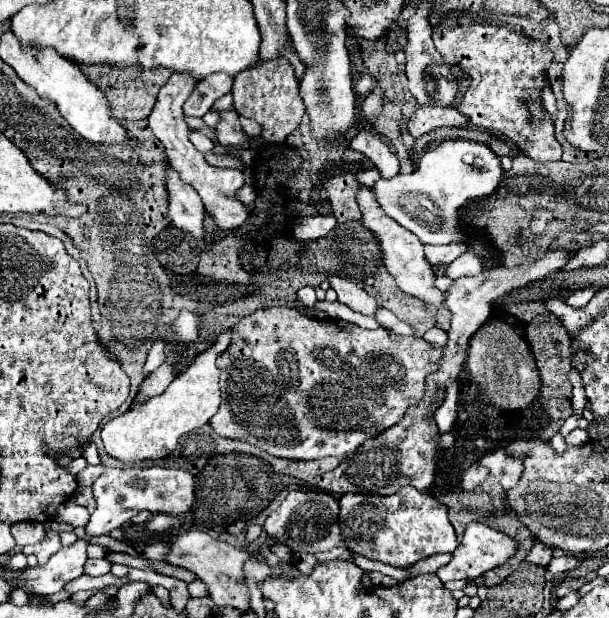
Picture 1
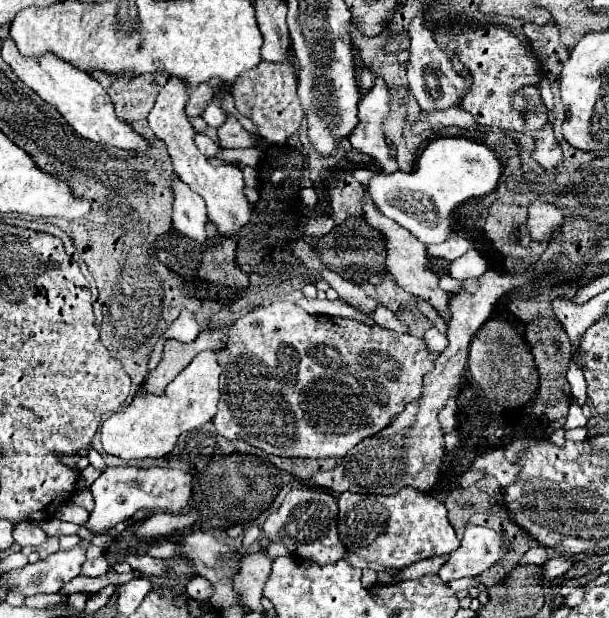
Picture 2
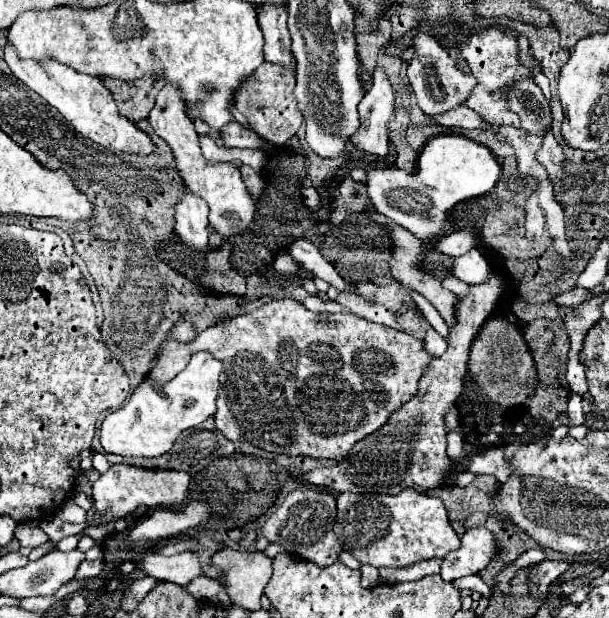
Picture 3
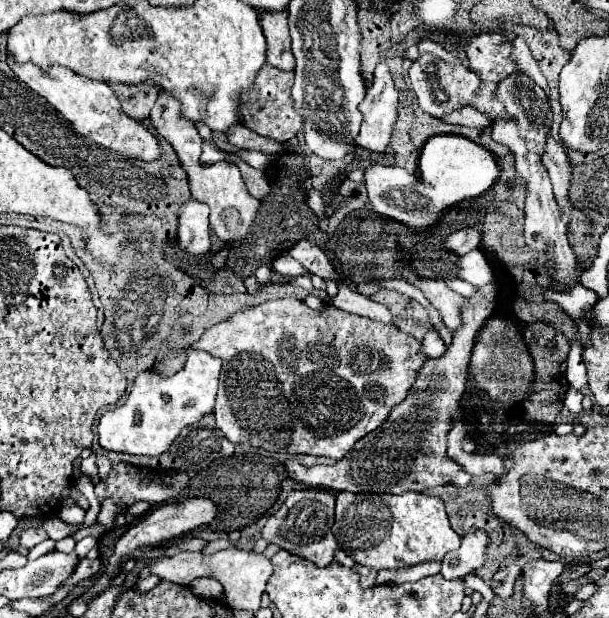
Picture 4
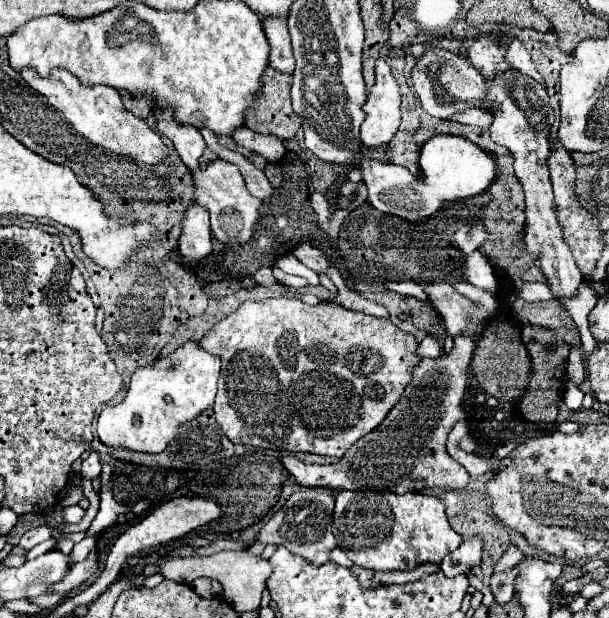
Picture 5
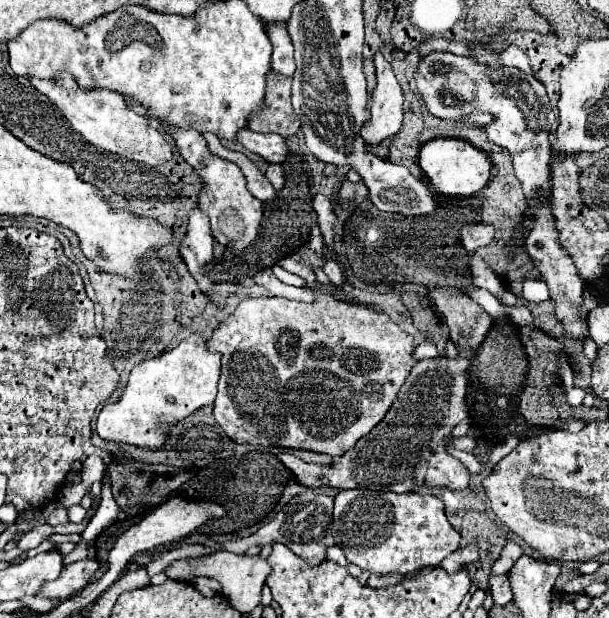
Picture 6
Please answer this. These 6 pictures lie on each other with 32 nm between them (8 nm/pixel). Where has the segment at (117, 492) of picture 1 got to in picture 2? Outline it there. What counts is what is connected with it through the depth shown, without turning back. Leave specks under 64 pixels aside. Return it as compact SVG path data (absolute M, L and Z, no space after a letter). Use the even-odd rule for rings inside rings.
M114 466L102 472L102 476L90 486L90 492L94 496L94 512L90 514L86 528L90 532L102 532L118 522L124 522L132 518L138 510L166 510L180 514L186 510L190 502L190 484L192 476L184 470L176 468L134 468L134 466Z

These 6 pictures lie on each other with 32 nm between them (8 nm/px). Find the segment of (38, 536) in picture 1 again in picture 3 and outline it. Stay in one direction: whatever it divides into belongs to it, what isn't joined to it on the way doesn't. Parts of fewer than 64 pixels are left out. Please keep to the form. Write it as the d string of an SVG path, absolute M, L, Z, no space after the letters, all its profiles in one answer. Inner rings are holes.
M26 522L16 526L14 536L18 538L20 546L28 546L28 548L34 548L34 546L38 546L38 544L42 544L42 542L48 540L48 536L46 536L46 532L42 528Z

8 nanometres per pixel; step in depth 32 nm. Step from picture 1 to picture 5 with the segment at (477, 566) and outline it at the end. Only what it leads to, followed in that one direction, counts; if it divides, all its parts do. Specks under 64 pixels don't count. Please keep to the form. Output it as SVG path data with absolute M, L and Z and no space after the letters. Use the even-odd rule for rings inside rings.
M476 536L476 538L462 542L458 550L450 552L440 563L440 569L446 576L456 576L480 564L480 556L482 556L482 540Z

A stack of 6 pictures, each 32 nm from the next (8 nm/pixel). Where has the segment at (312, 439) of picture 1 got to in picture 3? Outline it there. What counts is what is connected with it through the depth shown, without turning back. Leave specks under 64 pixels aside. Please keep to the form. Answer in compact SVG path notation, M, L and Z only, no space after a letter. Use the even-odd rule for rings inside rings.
M282 298L260 308L232 316L222 324L204 330L196 340L182 344L168 340L158 364L150 370L158 382L172 380L186 364L188 356L206 350L222 362L216 428L232 442L250 442L256 448L288 456L314 456L342 460L364 436L376 432L388 416L416 394L418 378L432 360L424 352L424 342L384 324L358 318L356 314L314 314L300 302Z

